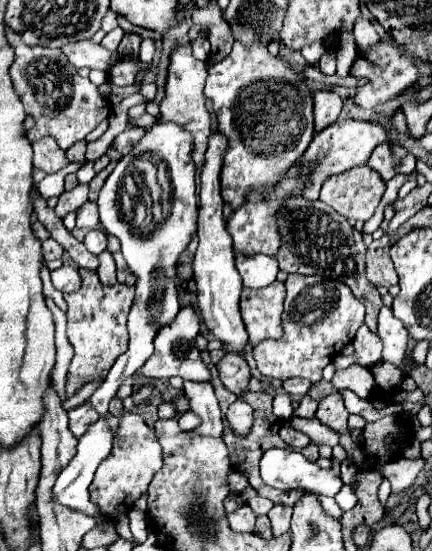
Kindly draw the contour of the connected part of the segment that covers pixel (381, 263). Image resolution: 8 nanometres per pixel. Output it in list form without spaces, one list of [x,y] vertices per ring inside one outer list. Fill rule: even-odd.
[[[403,224],[395,232],[387,232],[381,236],[381,240],[373,240],[365,254],[365,276],[375,288],[391,288],[397,284],[397,272],[393,268],[393,262],[389,260],[389,248],[397,238],[407,234],[407,224]]]

